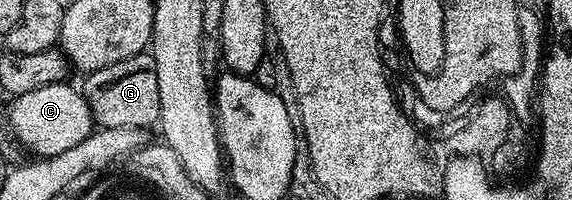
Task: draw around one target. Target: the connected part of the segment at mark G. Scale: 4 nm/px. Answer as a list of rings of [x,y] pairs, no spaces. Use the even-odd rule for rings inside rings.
[[[150,52],[111,63],[85,78],[88,79],[82,85],[82,93],[97,127],[109,130],[125,126],[143,131],[144,126],[155,127],[159,123],[158,68],[154,68],[154,56]]]

